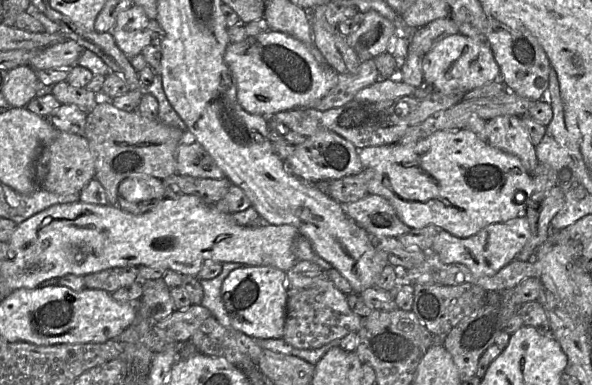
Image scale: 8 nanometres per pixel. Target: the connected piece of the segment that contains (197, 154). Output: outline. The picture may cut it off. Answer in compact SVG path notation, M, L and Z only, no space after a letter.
M185 138L176 151L177 173L195 178L225 177L206 149L192 138Z

